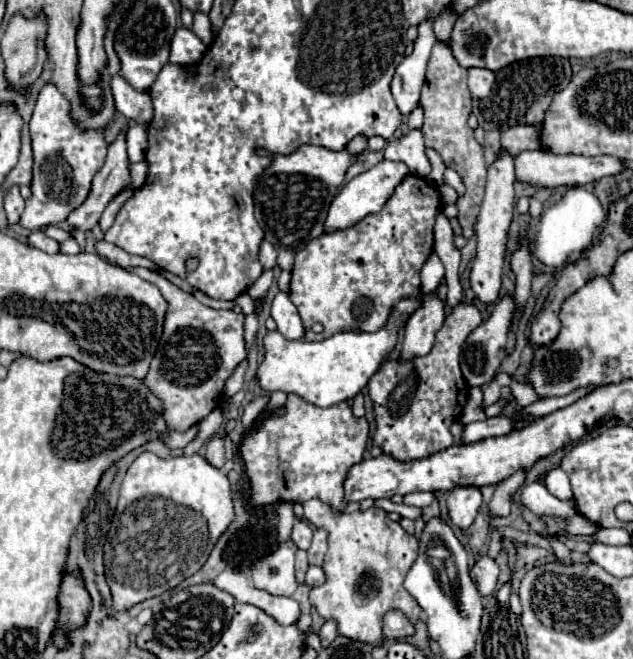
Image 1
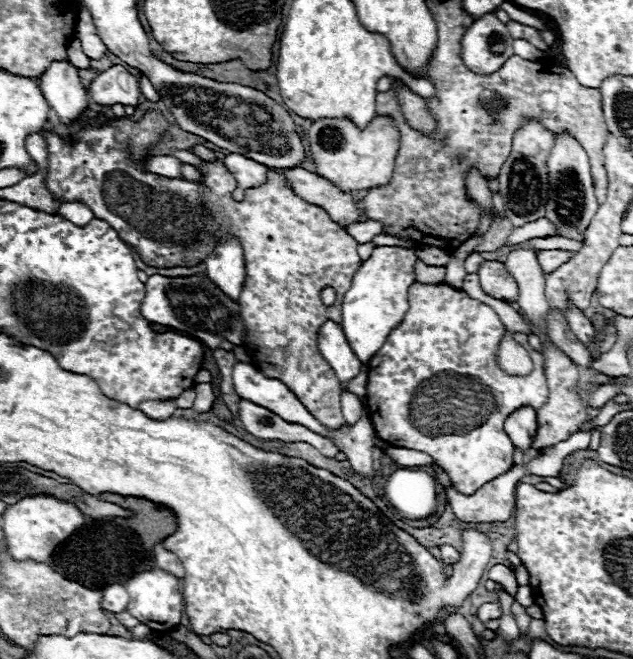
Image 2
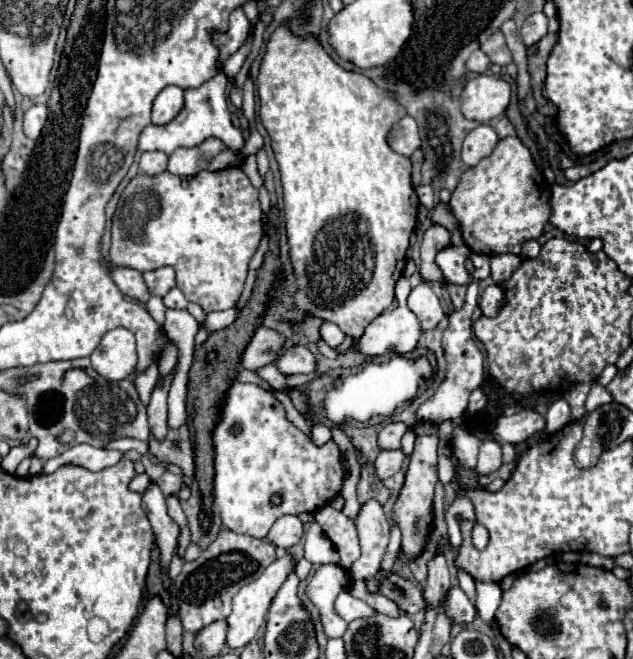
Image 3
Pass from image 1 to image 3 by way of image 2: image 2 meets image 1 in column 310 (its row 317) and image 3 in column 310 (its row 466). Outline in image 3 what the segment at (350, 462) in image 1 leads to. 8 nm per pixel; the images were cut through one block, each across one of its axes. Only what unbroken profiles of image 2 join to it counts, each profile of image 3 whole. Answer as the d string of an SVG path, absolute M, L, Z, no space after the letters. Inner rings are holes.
M234 380L226 390L220 418L212 430L214 444L214 502L220 512L222 524L238 534L248 534L254 538L264 538L272 524L284 514L300 514L300 512L316 512L326 506L342 486L344 466L340 464L340 450L330 440L324 448L314 446L314 442L298 430L292 422L288 422L284 406L276 400L276 396L256 384L242 384ZM232 428L240 428L240 434L234 436ZM280 492L284 496L282 506L272 506L272 494Z

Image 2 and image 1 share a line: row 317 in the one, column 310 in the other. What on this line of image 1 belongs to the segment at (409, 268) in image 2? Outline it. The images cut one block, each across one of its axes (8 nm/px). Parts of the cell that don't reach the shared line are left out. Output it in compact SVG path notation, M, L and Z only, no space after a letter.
M418 298L400 300L394 312L390 314L386 328L362 336L360 332L340 332L322 342L304 342L304 340L288 340L276 330L268 332L264 336L266 358L256 372L260 388L266 392L276 390L282 390L286 394L294 392L296 396L304 398L306 402L318 408L328 408L338 402L354 398L366 386L368 378L378 370L380 362L392 352L398 328L418 306L420 306Z

